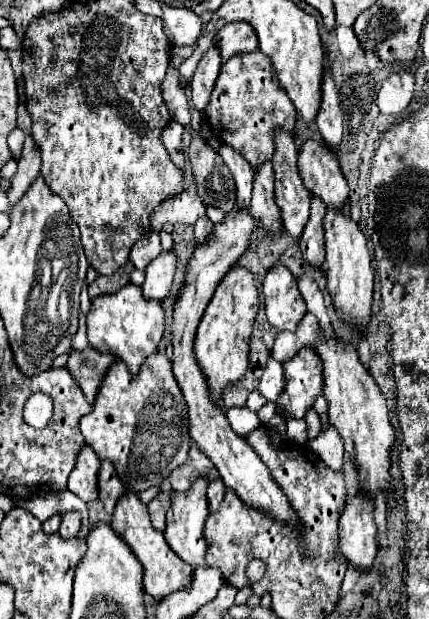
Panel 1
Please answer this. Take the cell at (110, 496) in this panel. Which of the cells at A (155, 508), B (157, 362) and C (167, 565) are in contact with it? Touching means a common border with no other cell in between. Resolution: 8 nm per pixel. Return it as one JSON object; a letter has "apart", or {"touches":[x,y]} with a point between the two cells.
{"A":"apart","B":{"touches":[116,473]},"C":{"touches":[117,502]}}

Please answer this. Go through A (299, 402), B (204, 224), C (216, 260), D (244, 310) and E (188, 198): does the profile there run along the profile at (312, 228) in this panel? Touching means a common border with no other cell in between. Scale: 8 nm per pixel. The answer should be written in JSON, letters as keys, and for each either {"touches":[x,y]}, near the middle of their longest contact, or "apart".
{"A":"apart","B":"apart","C":"apart","D":"apart","E":"apart"}

